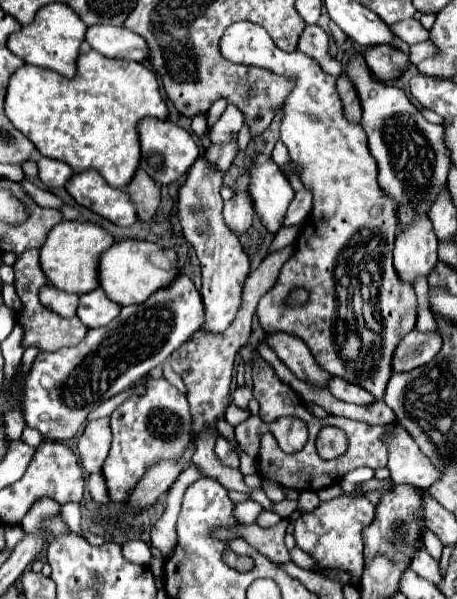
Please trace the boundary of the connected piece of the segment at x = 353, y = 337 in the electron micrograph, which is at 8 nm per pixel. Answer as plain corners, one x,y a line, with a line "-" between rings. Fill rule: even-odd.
249,21
233,23
221,39
221,53
233,63
267,67
295,83
289,97
285,97
281,103
281,141
287,145
291,161
299,165
303,185
313,191
313,211
303,221
295,253
281,267
277,283
261,297
257,317
263,329
269,333
285,331
301,337
317,365
327,373
361,385
373,393
375,399
383,399
387,381
391,377
393,351
401,337
415,327
417,297
413,287
403,283
393,267
393,243
399,225
397,203
387,193
381,193
381,187
377,185
377,161
373,161
367,149
365,131
361,129
361,123
353,123
343,115
343,103
335,87
335,77
325,73
309,55
301,51
287,53
275,47
273,39
261,25
-
299,287
307,289
309,299
305,305
287,305
289,293

